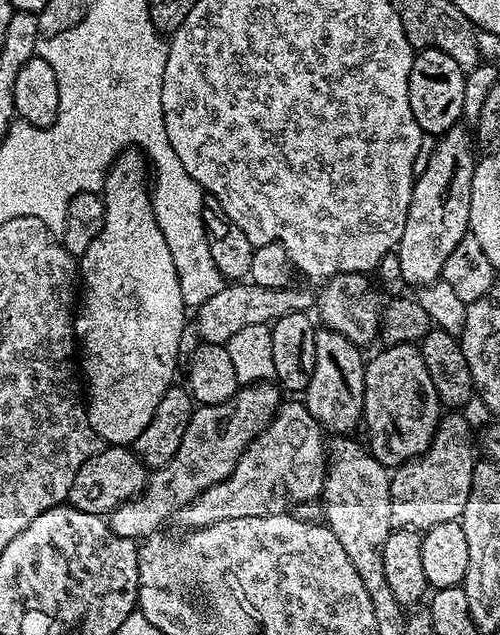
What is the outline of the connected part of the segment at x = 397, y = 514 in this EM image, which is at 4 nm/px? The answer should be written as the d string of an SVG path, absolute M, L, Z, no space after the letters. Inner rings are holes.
M450 411L438 422L432 443L421 457L397 466L390 473L390 498L392 499L391 529L416 529L425 531L437 527L440 523L459 520L464 511L464 503L468 503L468 495L472 491L472 475L476 464L476 441L470 438L470 425L461 417L461 412Z

